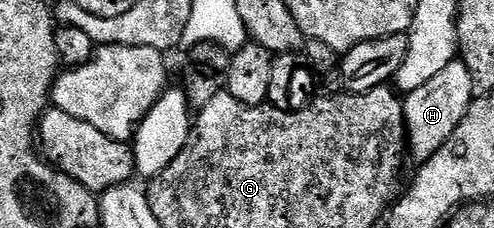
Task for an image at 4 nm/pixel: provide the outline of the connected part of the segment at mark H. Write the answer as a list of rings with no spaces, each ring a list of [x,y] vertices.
[[[456,57],[449,65],[445,65],[445,69],[441,69],[441,73],[437,73],[437,77],[433,77],[426,85],[421,85],[421,89],[413,89],[403,99],[409,155],[410,158],[415,158],[416,164],[433,157],[433,153],[437,153],[437,149],[441,149],[441,145],[449,141],[453,129],[461,125],[474,95],[469,69],[462,59]]]

